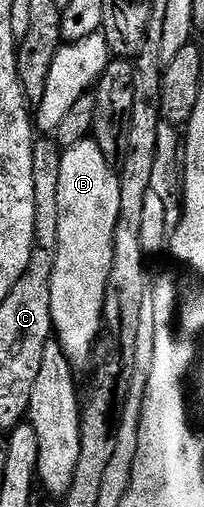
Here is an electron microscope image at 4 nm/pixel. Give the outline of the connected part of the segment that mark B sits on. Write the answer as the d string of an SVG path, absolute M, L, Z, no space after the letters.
M89 136L81 142L67 147L62 153L62 168L58 172L58 216L56 217L56 241L52 256L52 275L48 281L50 288L50 316L52 317L52 329L55 341L60 343L60 349L65 359L87 359L91 355L92 347L96 345L96 339L100 336L100 320L104 308L104 288L108 279L108 272L112 267L112 248L114 246L114 224L118 220L118 200L120 199L120 176L119 173L102 156L102 148L98 148L95 138Z

